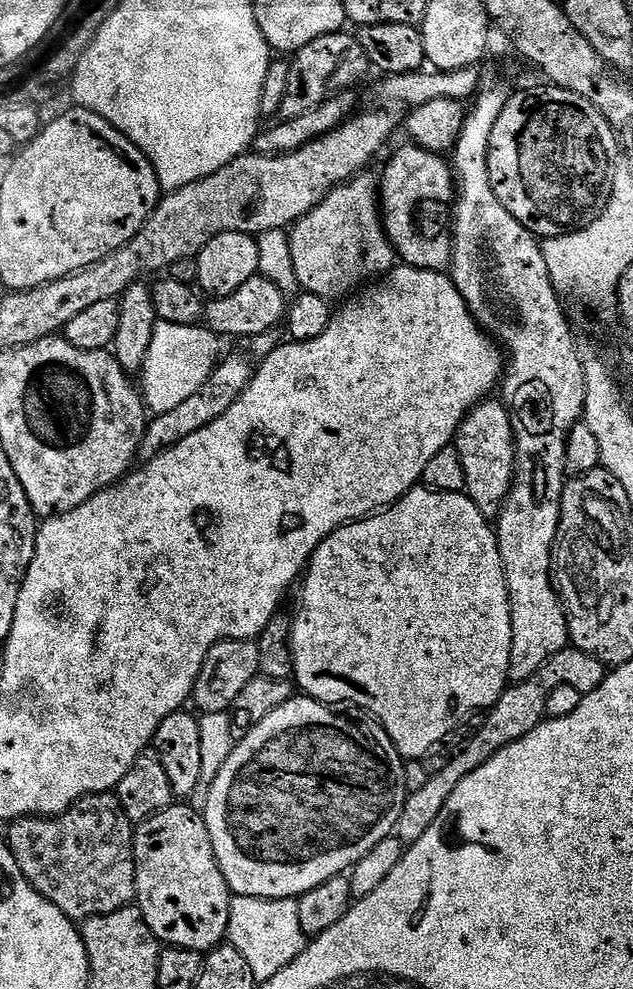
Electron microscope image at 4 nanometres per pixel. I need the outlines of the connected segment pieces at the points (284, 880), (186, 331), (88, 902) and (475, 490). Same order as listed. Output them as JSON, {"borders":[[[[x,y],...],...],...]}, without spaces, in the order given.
{"borders":[[[[303,694],[293,695],[291,700],[278,706],[274,714],[262,718],[258,726],[247,729],[243,736],[217,777],[207,785],[208,801],[202,805],[203,818],[213,840],[214,854],[217,856],[217,862],[221,866],[226,882],[235,895],[257,896],[263,900],[297,899],[314,890],[314,886],[322,886],[322,882],[347,873],[352,865],[357,864],[366,854],[370,854],[370,850],[374,850],[374,846],[378,846],[382,838],[395,833],[396,823],[410,795],[408,780],[404,777],[405,761],[393,747],[388,746],[384,749],[378,741],[371,740],[358,725],[351,724],[344,716],[339,716],[329,705],[320,704]]],[[[159,321],[140,371],[142,378],[140,393],[145,407],[157,416],[182,406],[183,402],[192,398],[208,381],[213,369],[219,363],[222,354],[220,343],[222,342],[219,335],[206,326]]],[[[97,792],[55,818],[21,818],[7,828],[6,843],[22,874],[72,921],[114,914],[135,901],[134,824],[120,805],[119,795]]],[[[490,398],[477,404],[460,424],[454,441],[462,458],[462,470],[466,470],[466,494],[489,518],[499,517],[516,475],[516,435],[512,416],[501,401],[495,400]]]]}

